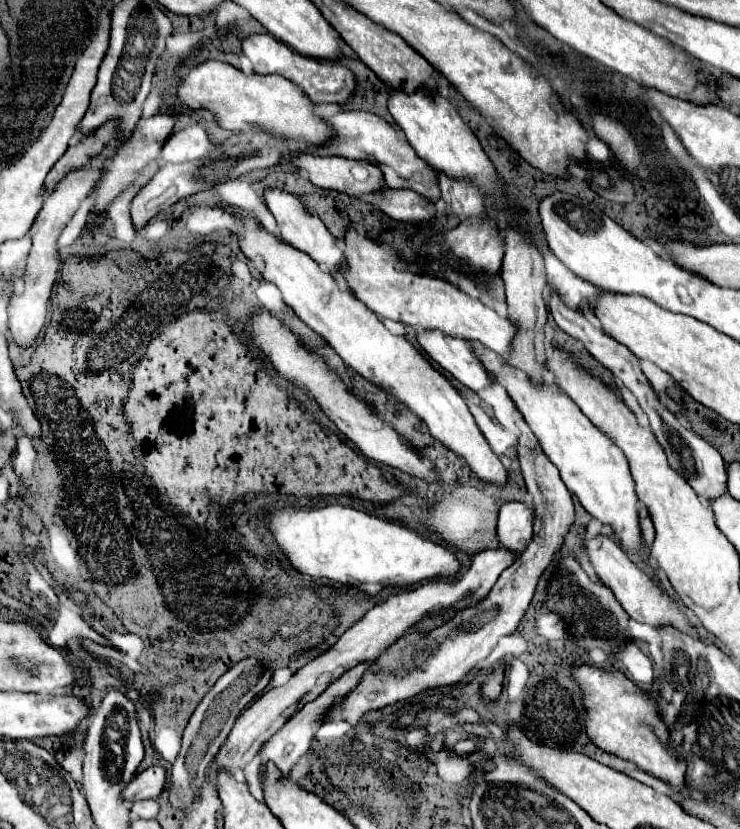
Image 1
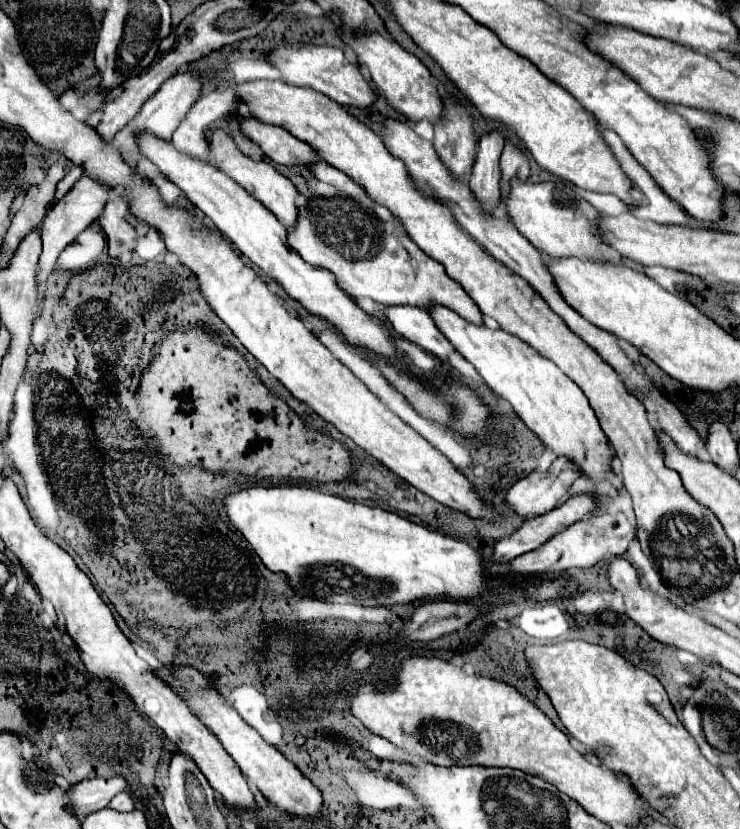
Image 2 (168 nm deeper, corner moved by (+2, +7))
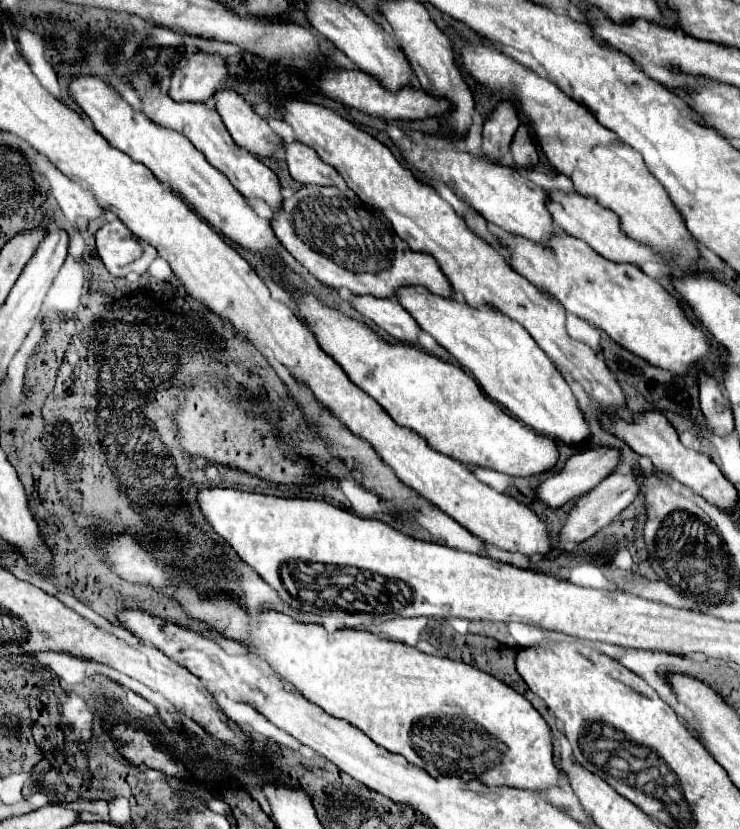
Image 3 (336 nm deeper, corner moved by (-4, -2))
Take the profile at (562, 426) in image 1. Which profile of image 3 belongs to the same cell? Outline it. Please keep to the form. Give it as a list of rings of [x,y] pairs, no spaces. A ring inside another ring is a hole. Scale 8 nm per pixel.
[[[423,286],[399,288],[395,298],[415,318],[419,328],[431,334],[463,370],[473,374],[483,392],[505,406],[517,420],[539,434],[571,446],[579,446],[589,438],[589,426],[583,420],[569,384],[519,322],[493,308],[473,308],[455,298],[437,296]]]

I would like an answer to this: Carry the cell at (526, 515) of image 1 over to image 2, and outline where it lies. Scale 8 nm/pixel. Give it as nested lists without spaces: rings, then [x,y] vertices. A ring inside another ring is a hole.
[[[559,457],[551,463],[545,473],[533,471],[525,479],[517,481],[505,495],[507,507],[521,519],[539,517],[549,513],[559,497],[565,497],[571,483],[579,477],[577,467],[565,457]]]

